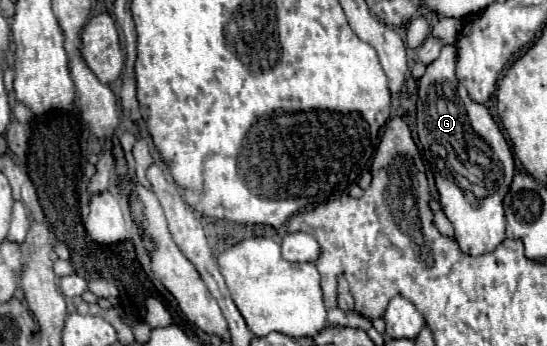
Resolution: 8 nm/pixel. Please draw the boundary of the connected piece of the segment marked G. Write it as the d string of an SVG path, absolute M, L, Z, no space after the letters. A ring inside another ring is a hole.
M446 44L418 80L418 138L434 172L440 204L454 226L458 246L462 252L478 256L492 252L504 240L502 198L514 178L514 156L486 106L468 98L454 68L456 48Z

